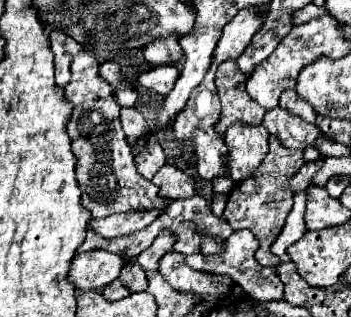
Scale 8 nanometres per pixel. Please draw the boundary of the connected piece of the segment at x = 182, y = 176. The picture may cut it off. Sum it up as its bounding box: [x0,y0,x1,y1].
[151,165,199,199]

